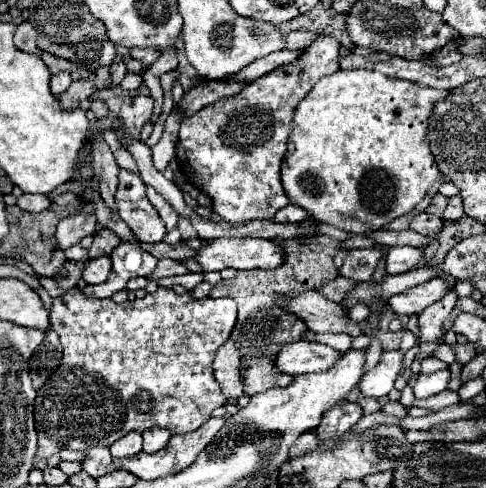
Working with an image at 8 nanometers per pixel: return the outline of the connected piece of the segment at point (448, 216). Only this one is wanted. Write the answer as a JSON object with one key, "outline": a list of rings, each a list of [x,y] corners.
{"outline":[[[453,196],[453,198],[449,198],[449,204],[447,204],[447,208],[445,208],[445,212],[441,214],[441,218],[443,220],[457,220],[457,218],[461,218],[465,212],[463,212],[463,200],[459,198],[459,196]]]}

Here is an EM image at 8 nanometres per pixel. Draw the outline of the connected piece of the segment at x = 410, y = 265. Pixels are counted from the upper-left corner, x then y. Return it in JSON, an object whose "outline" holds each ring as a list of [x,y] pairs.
{"outline":[[[397,246],[387,250],[387,274],[401,274],[409,272],[423,262],[423,250],[421,248],[409,248],[409,246]]]}

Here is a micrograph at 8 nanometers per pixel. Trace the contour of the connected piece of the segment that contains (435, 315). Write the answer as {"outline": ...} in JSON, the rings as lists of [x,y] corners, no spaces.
{"outline":[[[449,290],[441,300],[437,300],[435,304],[427,306],[421,314],[419,314],[419,330],[421,330],[421,342],[435,342],[441,340],[443,334],[443,322],[449,316],[449,312],[455,308],[457,302],[457,294],[453,290]]]}

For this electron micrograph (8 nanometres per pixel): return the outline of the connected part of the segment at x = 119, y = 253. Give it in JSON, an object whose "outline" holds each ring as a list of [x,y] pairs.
{"outline":[[[121,240],[121,244],[111,252],[111,258],[113,258],[113,268],[111,268],[109,278],[103,284],[87,286],[83,290],[87,296],[111,298],[115,292],[125,288],[129,278],[147,276],[157,266],[157,258],[141,250],[137,242],[127,242],[127,240]]]}

